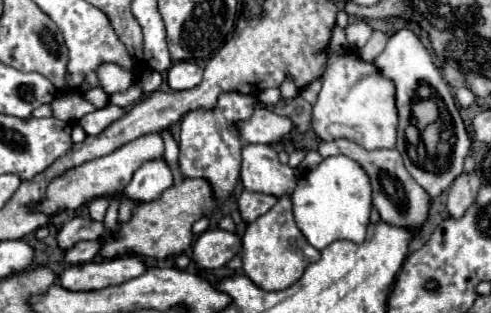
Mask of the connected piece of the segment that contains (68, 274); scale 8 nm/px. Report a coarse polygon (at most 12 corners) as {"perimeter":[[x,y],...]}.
{"perimeter":[[135,257],[69,265],[59,283],[69,291],[121,285],[143,275]]}

